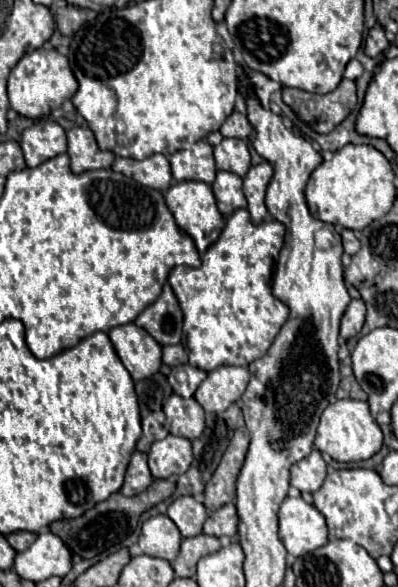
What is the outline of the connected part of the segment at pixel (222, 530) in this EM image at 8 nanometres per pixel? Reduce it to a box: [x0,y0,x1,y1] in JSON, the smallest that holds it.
[203,504,237,536]

